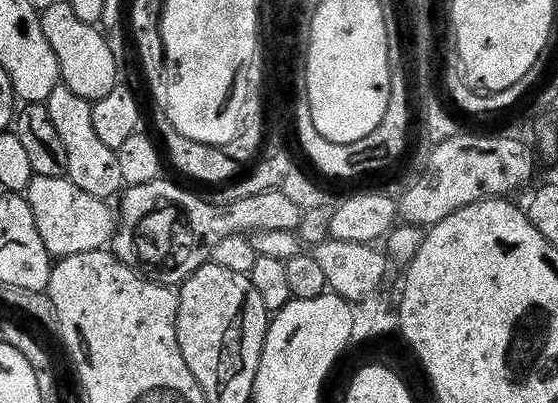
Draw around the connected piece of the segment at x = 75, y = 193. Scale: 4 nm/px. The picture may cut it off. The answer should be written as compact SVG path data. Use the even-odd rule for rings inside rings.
M36 176L26 191L30 212L34 212L34 224L38 224L38 236L46 244L48 253L59 260L78 256L82 252L105 249L116 236L118 214L107 201L82 192L69 178Z

